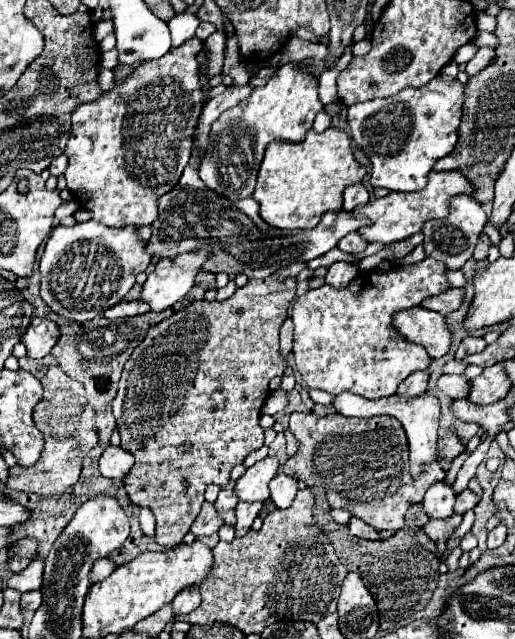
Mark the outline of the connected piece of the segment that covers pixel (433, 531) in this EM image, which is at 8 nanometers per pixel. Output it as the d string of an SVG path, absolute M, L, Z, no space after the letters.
M452 515L450 519L430 519L430 521L424 525L424 533L428 535L428 539L436 543L436 553L438 553L438 557L444 555L444 551L446 551L446 541L448 541L448 537L452 535L452 531L460 525L460 521L462 521L462 515Z

